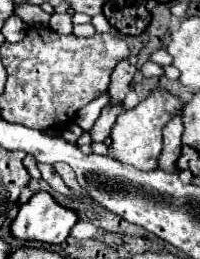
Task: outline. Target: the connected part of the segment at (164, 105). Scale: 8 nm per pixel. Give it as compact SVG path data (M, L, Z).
M152 91L142 103L138 103L134 109L124 111L124 115L118 115L114 127L112 127L112 155L120 163L132 165L142 171L154 171L158 167L158 155L162 153L162 127L170 121L174 111L180 107L178 97L168 91Z

